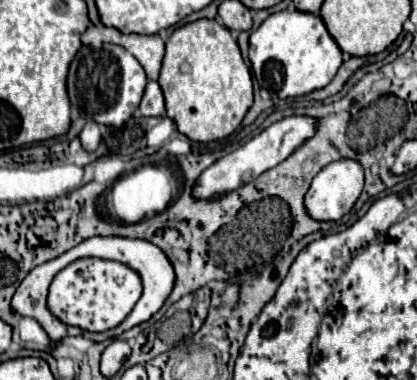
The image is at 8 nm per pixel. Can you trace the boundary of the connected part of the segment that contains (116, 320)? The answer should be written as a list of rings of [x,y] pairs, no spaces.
[[[80,258],[76,262],[68,264],[64,270],[60,270],[56,274],[56,278],[52,280],[50,294],[48,294],[48,308],[64,324],[80,326],[82,330],[88,330],[88,332],[104,332],[104,330],[118,326],[132,312],[132,308],[140,300],[140,296],[142,296],[142,280],[140,280],[140,274],[136,270],[132,270],[130,266],[116,262],[116,260]]]

